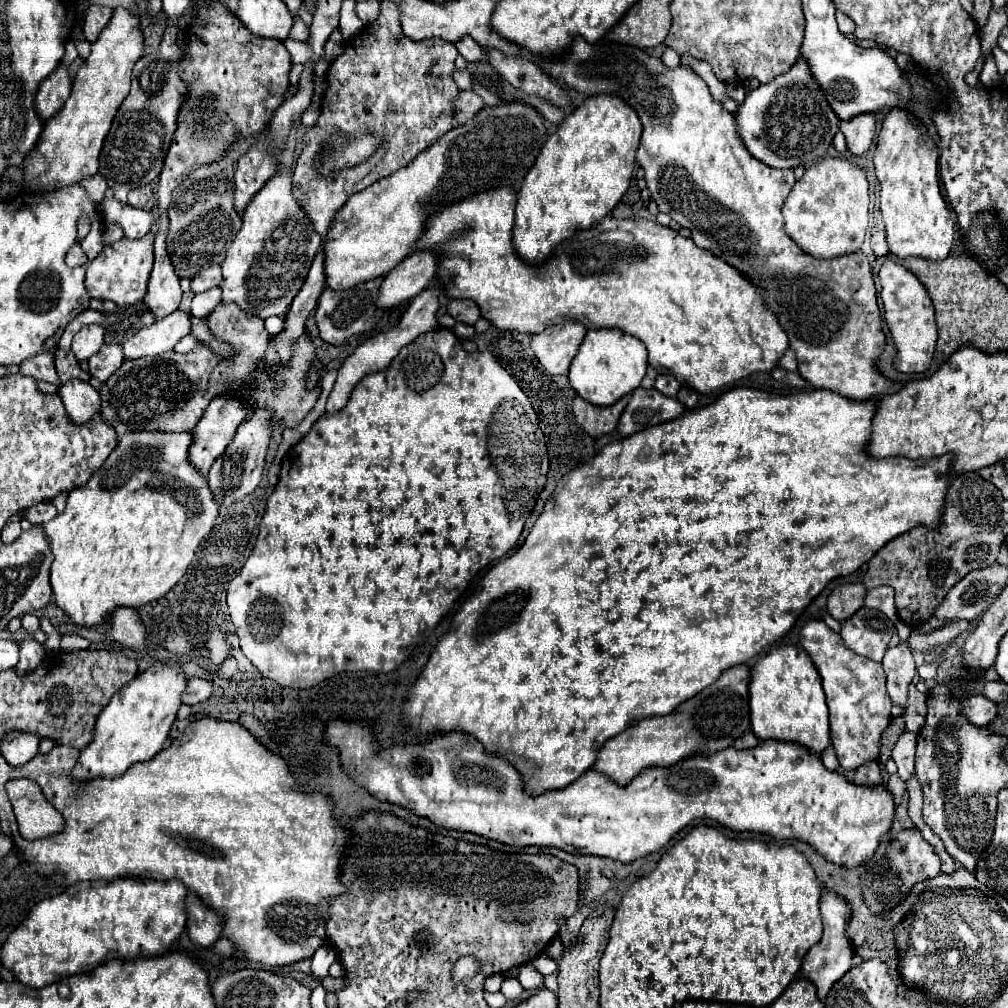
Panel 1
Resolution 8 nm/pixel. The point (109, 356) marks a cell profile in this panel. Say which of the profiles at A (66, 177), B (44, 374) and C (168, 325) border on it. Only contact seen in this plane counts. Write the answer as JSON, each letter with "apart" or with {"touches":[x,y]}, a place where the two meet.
{"A":"apart","B":"apart","C":{"touches":[123,351]}}

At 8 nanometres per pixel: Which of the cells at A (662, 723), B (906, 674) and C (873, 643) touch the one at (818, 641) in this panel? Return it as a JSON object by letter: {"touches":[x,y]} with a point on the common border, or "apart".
{"A":"apart","B":{"touches":[886,683]},"C":{"touches":[853,650]}}

